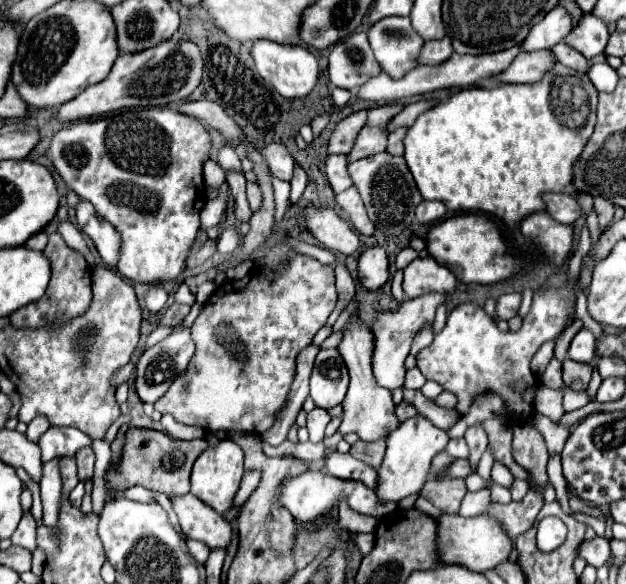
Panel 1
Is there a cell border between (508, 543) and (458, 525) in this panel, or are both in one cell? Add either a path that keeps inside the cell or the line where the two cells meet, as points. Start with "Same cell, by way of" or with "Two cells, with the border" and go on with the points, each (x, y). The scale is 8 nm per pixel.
Same cell, by way of (502, 544)

